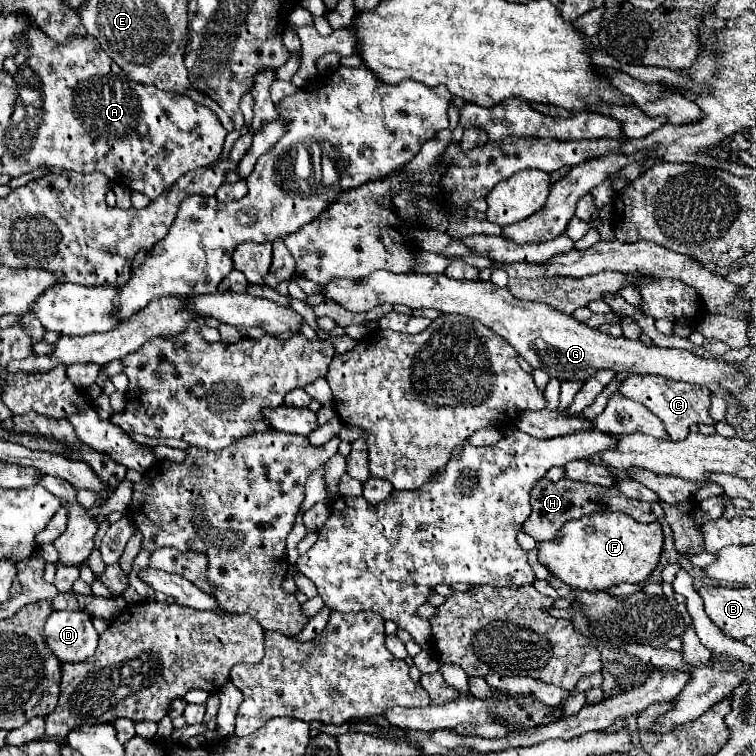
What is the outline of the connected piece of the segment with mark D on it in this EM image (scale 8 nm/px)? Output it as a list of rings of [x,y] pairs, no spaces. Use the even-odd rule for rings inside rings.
[[[52,611],[44,625],[44,637],[62,663],[84,661],[98,645],[92,617],[84,611]]]

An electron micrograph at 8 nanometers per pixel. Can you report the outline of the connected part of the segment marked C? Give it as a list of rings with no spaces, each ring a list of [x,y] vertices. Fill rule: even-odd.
[[[632,375],[622,381],[620,393],[624,393],[624,397],[630,397],[630,399],[642,403],[644,407],[648,407],[662,421],[670,441],[686,439],[690,425],[700,425],[700,423],[712,425],[714,423],[714,419],[708,413],[708,409],[710,409],[708,387],[672,381],[672,379],[664,379],[660,375]]]

